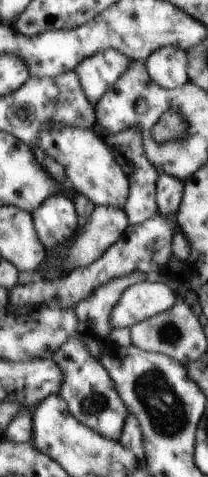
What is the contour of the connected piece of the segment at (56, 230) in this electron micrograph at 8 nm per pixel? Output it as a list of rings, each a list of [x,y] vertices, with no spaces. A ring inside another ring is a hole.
[[[64,195],[50,196],[34,211],[35,227],[46,250],[66,244],[79,226],[79,213],[74,201]]]

